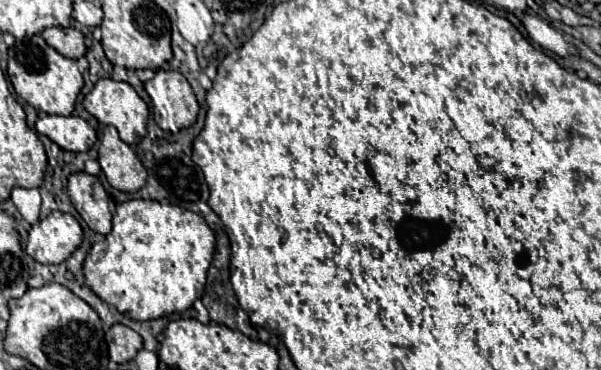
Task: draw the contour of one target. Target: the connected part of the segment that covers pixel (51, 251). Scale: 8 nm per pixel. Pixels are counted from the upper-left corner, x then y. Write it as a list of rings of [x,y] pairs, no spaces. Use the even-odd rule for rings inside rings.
[[[52,212],[28,232],[28,256],[40,264],[60,264],[82,244],[82,226],[72,214]]]

